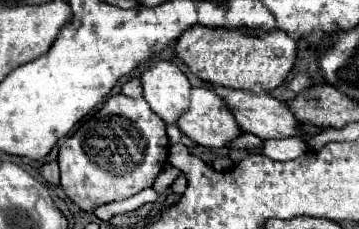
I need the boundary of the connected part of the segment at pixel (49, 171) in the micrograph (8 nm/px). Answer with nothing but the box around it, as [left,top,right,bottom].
[41,161,59,185]

